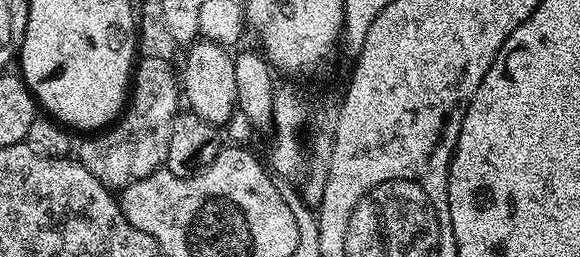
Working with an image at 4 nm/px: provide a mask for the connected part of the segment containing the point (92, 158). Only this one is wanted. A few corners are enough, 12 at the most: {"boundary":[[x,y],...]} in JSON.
{"boundary":[[141,57],[126,109],[74,146],[113,192],[165,169],[182,102],[173,63]]}

